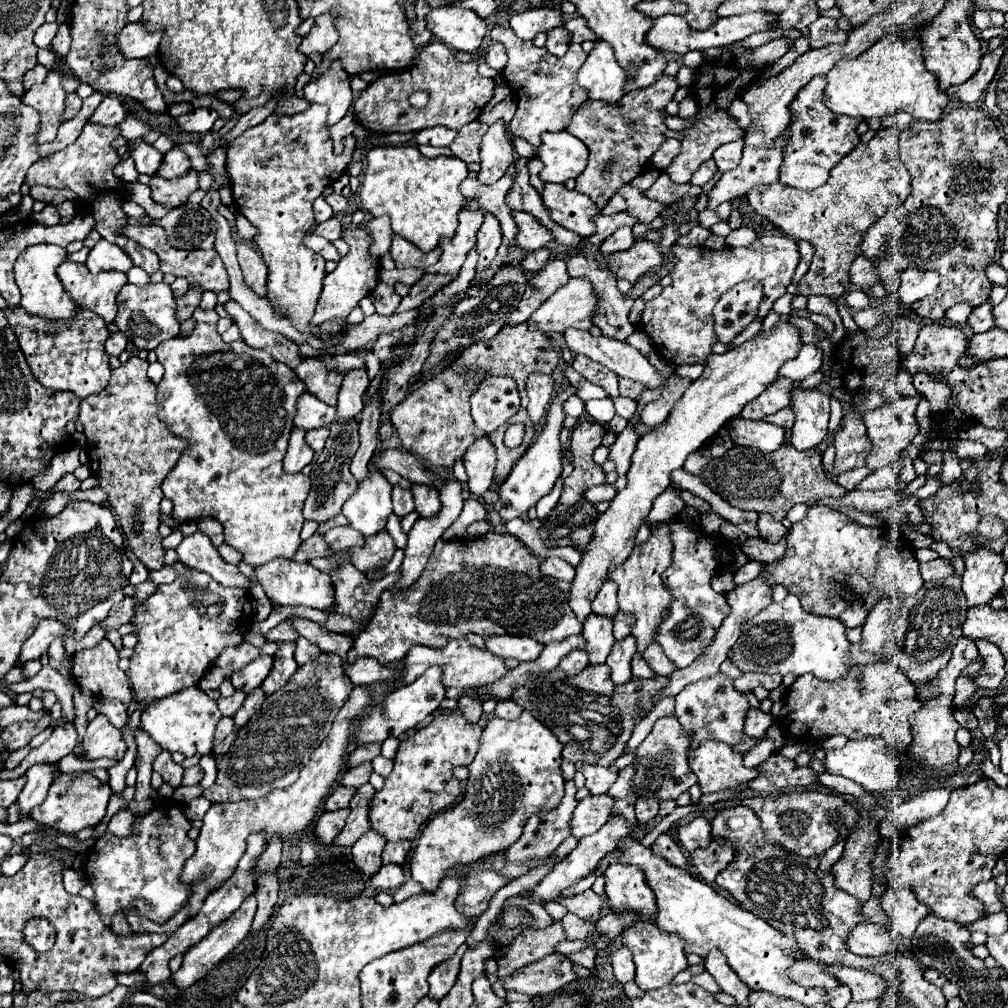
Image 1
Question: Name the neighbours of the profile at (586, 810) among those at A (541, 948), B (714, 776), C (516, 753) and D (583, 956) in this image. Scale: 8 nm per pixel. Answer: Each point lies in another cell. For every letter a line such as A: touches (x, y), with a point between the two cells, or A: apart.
A: apart
B: apart
C: apart
D: apart

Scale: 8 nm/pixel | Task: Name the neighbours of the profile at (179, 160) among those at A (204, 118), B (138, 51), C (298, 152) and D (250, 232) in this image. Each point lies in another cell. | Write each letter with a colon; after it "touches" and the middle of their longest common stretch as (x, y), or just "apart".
A: apart
B: apart
C: apart
D: apart

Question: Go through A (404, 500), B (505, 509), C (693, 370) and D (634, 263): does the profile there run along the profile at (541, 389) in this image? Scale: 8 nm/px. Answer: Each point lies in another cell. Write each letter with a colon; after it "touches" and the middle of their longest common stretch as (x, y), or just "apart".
A: apart
B: touches (549, 405)
C: apart
D: apart

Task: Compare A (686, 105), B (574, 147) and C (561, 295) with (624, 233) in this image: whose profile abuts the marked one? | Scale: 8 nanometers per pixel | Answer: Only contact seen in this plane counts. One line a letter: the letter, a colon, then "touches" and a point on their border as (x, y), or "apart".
A: apart
B: apart
C: apart

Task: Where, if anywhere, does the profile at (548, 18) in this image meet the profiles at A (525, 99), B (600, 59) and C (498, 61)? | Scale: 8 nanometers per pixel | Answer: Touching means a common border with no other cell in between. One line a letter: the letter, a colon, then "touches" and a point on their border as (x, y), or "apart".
A: touches (518, 36)
B: apart
C: apart

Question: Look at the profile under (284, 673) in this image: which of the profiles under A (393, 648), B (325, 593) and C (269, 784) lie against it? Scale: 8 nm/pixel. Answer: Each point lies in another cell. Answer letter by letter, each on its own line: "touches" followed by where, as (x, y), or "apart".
A: apart
B: apart
C: touches (285, 683)

